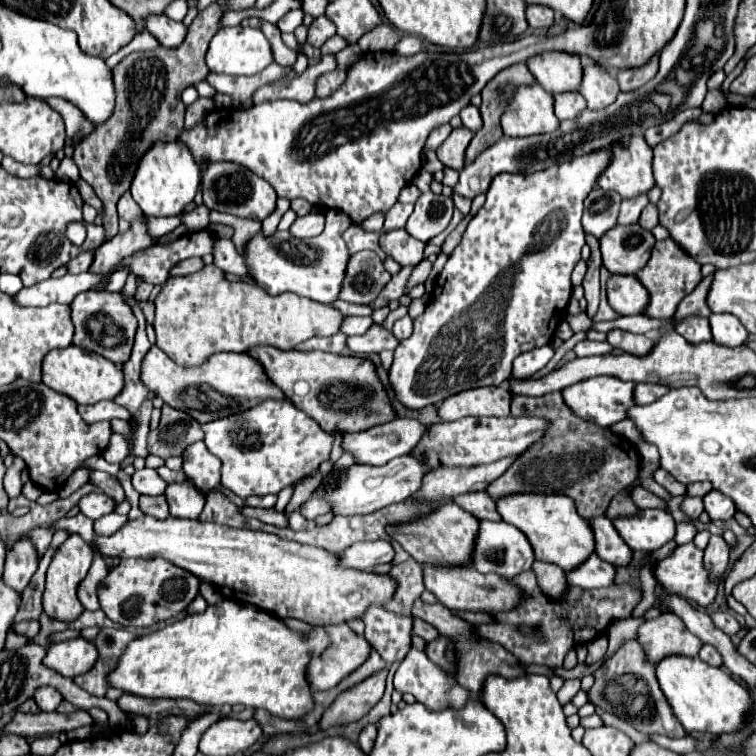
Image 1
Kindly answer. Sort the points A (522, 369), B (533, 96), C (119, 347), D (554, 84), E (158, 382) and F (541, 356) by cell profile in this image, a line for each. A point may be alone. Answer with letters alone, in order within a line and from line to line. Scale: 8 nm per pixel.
A F
B
C
D
E

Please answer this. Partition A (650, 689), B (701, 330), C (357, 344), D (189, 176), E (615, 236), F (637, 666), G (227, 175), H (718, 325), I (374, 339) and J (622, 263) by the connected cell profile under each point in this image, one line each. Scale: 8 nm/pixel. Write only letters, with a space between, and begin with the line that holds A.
A F
B
C I
D
E J
G
H

